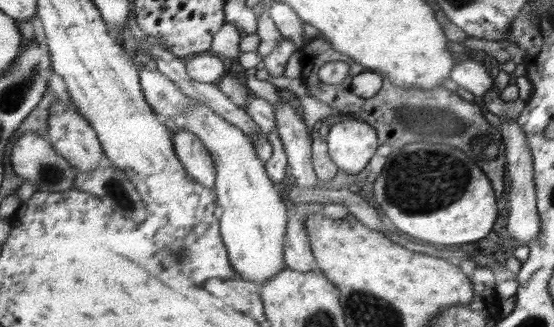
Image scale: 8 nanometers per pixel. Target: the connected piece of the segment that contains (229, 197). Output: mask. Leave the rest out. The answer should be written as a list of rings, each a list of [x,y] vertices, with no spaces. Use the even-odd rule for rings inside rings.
[[[194,102],[196,105],[184,111],[176,121],[180,128],[199,136],[214,157],[218,168],[218,179],[214,181],[218,218],[231,266],[238,278],[250,280],[261,287],[286,267],[283,255],[289,220],[286,211],[290,204],[281,200],[277,185],[266,174],[264,161],[258,156],[251,138],[206,103]]]

